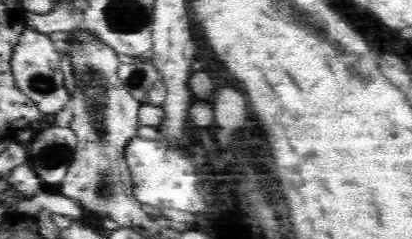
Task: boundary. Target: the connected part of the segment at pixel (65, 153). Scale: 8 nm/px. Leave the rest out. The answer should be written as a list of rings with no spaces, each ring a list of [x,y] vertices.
[[[52,125],[51,127],[41,130],[29,144],[28,161],[35,168],[39,177],[44,181],[46,186],[59,185],[60,181],[65,177],[69,164],[72,162],[78,137],[75,131],[70,127],[59,127]]]

